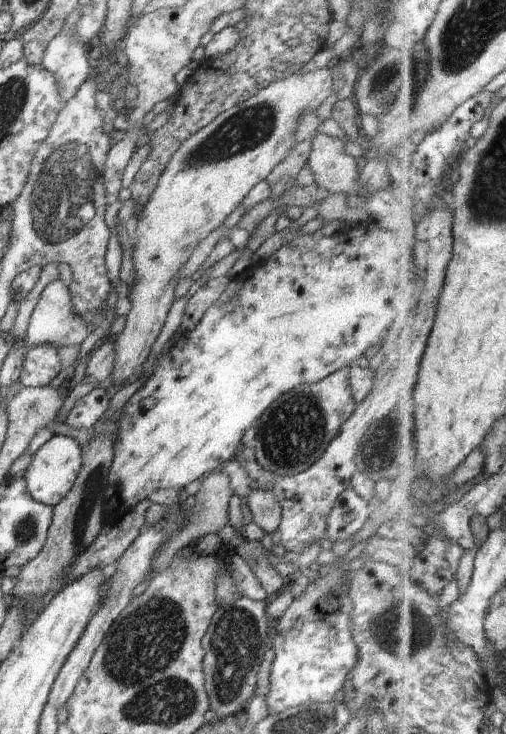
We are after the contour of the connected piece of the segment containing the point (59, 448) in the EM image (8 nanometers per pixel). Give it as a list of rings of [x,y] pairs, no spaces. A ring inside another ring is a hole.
[[[54,435],[40,447],[27,467],[24,477],[28,492],[35,501],[53,507],[75,485],[75,480],[81,466],[81,446],[77,440],[66,435]]]

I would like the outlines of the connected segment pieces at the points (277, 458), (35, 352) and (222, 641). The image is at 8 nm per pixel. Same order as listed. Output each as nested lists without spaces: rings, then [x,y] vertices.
[[[352,366],[341,368],[320,382],[296,387],[290,394],[282,394],[282,398],[275,401],[262,413],[256,425],[256,435],[252,440],[258,464],[277,477],[290,477],[305,471],[326,452],[326,448],[333,438],[338,436],[342,425],[354,412],[356,404],[351,395],[349,370]]]
[[[40,343],[26,353],[19,381],[24,387],[46,387],[61,370],[58,351],[48,343]]]
[[[241,596],[228,606],[218,607],[201,640],[205,652],[202,663],[205,691],[210,710],[214,710],[218,718],[238,715],[254,696],[264,653],[272,648],[271,632],[274,622],[267,614],[266,603]]]

